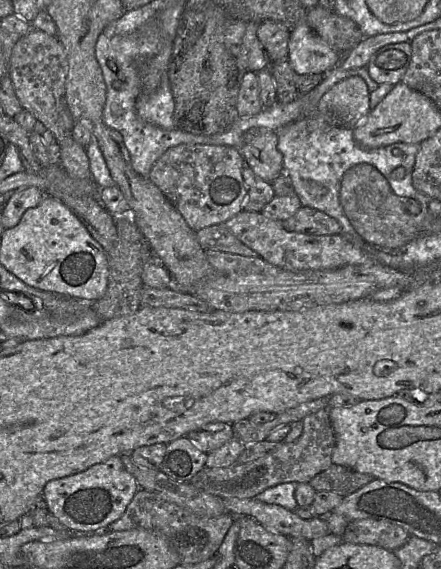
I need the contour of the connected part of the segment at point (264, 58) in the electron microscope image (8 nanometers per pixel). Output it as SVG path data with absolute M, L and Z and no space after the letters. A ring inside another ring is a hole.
M248 22L240 51L235 56L239 67L244 71L259 72L270 67L269 56L258 38L259 22Z

